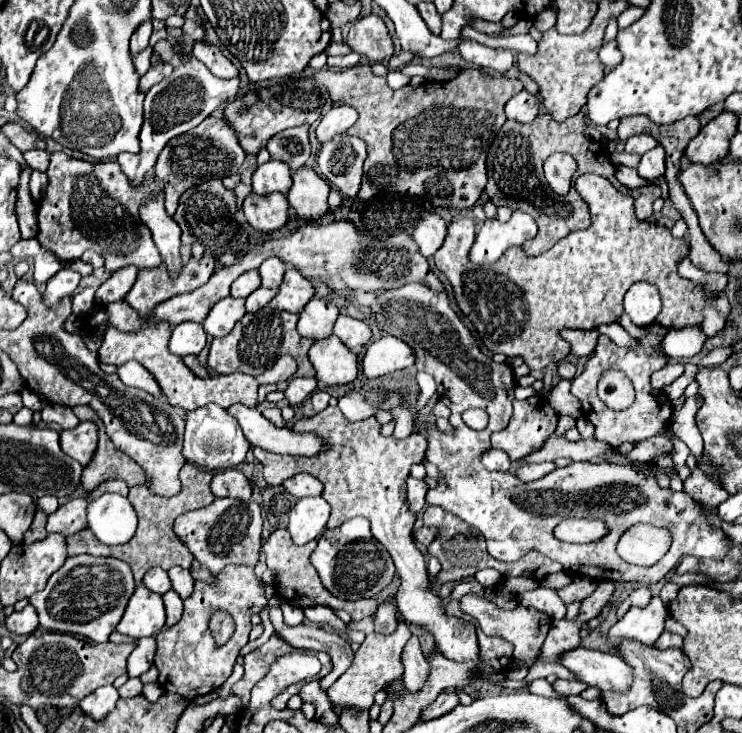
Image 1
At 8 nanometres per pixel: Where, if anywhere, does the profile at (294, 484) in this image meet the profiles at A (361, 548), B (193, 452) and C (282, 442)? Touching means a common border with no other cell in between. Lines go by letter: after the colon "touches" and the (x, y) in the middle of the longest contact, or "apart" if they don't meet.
A: apart
B: apart
C: apart

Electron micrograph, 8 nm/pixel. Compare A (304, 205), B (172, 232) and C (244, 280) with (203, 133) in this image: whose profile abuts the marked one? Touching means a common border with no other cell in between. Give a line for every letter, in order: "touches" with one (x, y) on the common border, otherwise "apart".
A: apart
B: touches (164, 205)
C: apart

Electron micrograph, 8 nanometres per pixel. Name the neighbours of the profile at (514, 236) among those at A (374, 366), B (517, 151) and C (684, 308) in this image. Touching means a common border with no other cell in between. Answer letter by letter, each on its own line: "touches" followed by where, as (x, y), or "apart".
A: apart
B: touches (535, 222)
C: touches (489, 263)

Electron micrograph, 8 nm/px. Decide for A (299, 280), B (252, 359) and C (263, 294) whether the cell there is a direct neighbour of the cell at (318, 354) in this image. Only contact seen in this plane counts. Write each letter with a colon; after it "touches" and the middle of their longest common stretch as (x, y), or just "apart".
A: apart
B: touches (310, 360)
C: apart

